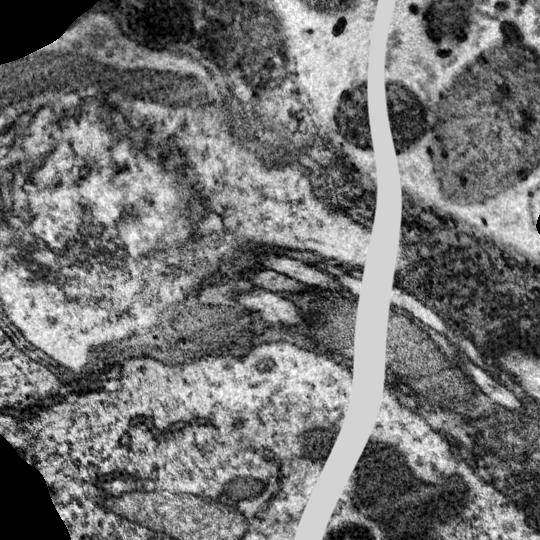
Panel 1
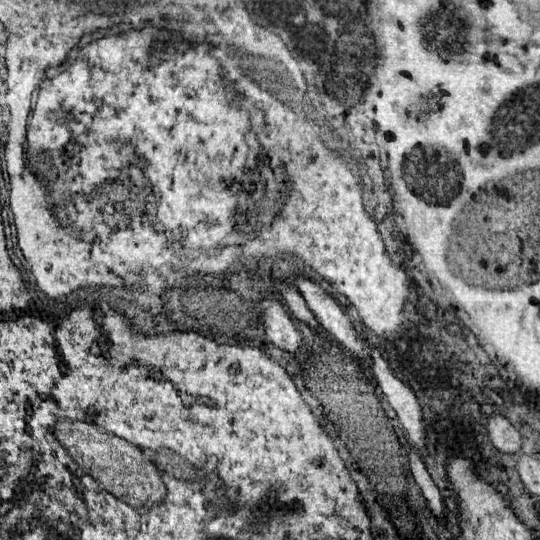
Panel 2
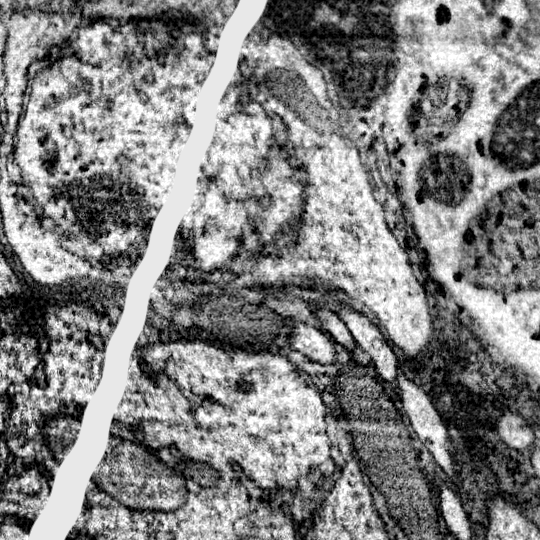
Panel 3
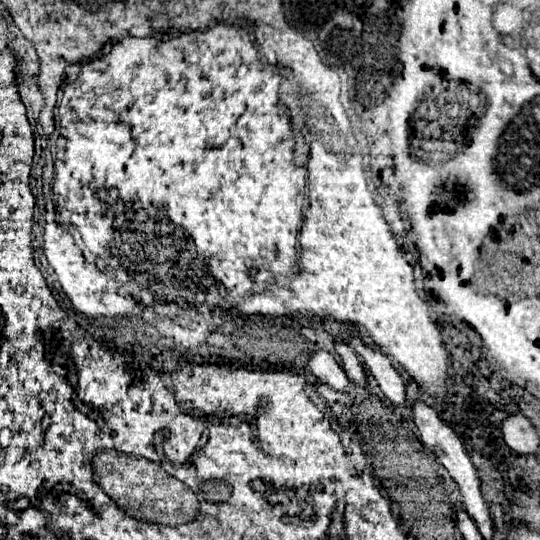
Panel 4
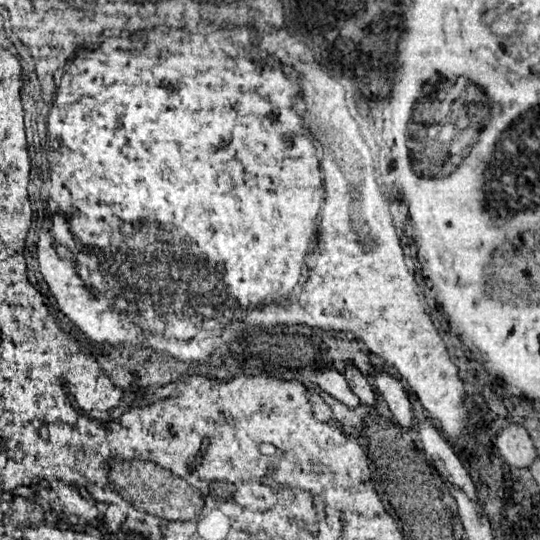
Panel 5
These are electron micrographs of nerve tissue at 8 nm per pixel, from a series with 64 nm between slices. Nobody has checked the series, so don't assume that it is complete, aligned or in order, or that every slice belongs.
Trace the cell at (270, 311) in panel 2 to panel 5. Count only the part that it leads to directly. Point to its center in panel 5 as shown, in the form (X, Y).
(333, 383)

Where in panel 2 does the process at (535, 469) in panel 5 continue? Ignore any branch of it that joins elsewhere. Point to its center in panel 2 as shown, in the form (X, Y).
(534, 474)

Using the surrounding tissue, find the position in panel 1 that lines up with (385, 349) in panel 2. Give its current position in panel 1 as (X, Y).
(424, 298)

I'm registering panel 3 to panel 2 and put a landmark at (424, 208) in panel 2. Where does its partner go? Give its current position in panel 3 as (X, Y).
(436, 214)

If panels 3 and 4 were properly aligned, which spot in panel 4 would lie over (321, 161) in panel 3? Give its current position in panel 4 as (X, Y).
(319, 174)

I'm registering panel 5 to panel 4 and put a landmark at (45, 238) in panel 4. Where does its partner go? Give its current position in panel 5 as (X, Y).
(41, 249)

